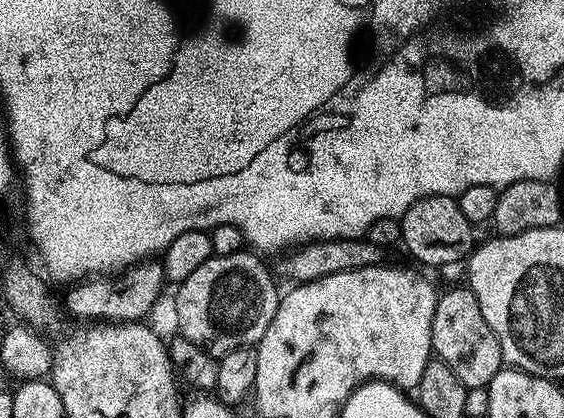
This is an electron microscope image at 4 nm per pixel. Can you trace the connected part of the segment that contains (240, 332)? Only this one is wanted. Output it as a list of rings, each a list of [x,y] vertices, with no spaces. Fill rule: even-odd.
[[[255,252],[247,253],[233,256],[215,254],[205,260],[197,272],[178,283],[176,290],[179,291],[175,294],[178,333],[208,354],[221,356],[233,348],[254,347],[261,336],[265,336],[265,328],[273,324],[281,290],[275,287],[276,279],[269,266],[259,259],[262,257]]]

